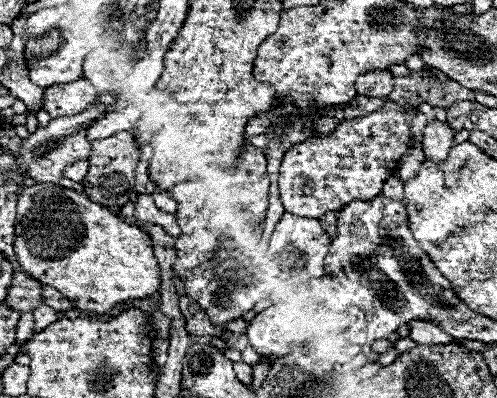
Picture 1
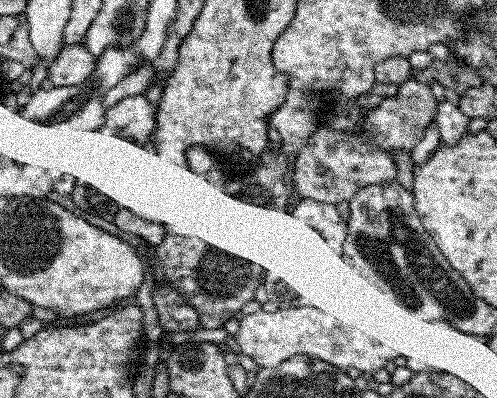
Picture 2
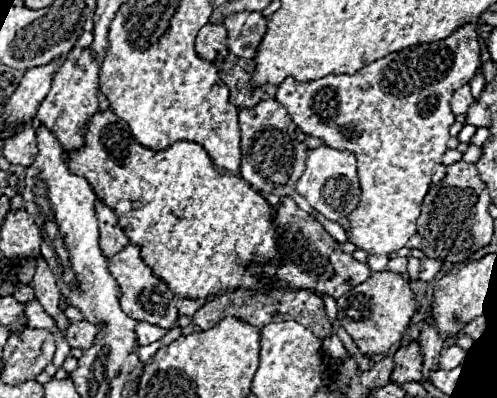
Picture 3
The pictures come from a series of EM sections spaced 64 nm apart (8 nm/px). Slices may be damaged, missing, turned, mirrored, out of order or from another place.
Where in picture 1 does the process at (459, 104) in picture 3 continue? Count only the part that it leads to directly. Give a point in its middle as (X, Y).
(423, 333)

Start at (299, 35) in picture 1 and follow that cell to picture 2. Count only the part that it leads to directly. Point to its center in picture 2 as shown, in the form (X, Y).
(343, 28)

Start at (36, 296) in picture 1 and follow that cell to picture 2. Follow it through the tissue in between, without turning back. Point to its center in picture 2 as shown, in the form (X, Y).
(10, 310)

